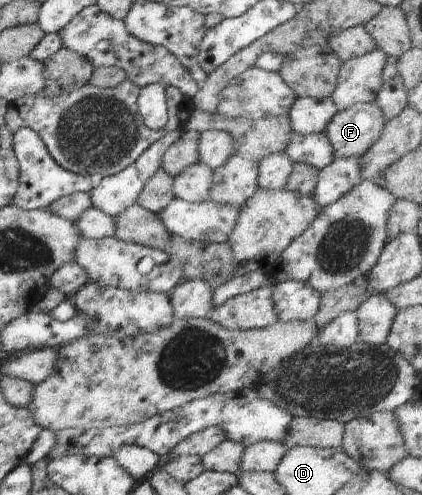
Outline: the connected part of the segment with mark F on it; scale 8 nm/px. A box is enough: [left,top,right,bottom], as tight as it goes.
[323,102,385,160]

